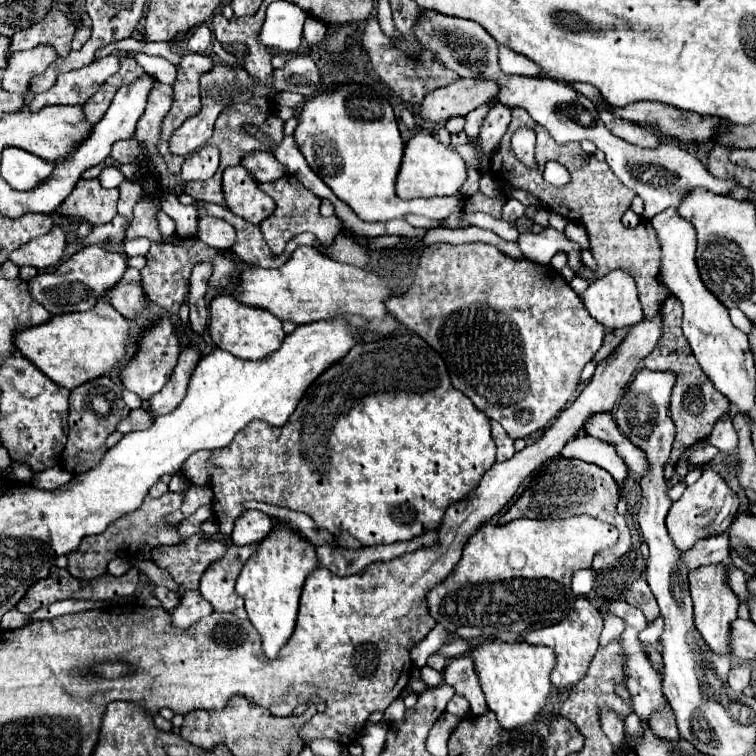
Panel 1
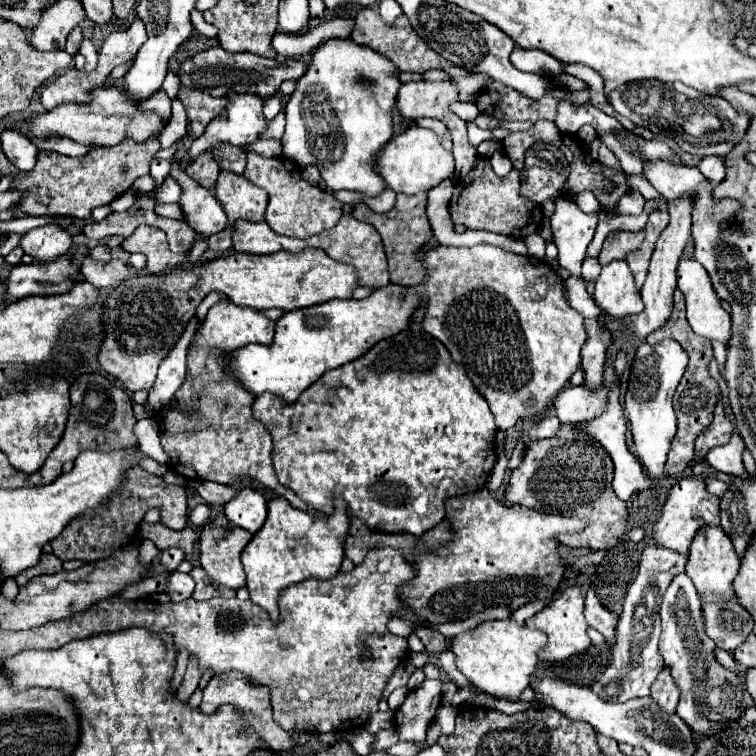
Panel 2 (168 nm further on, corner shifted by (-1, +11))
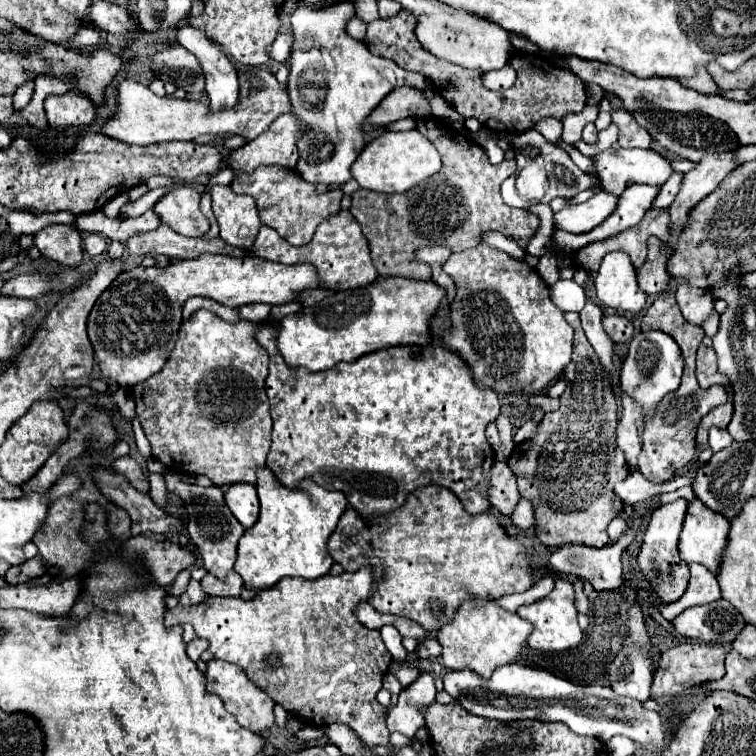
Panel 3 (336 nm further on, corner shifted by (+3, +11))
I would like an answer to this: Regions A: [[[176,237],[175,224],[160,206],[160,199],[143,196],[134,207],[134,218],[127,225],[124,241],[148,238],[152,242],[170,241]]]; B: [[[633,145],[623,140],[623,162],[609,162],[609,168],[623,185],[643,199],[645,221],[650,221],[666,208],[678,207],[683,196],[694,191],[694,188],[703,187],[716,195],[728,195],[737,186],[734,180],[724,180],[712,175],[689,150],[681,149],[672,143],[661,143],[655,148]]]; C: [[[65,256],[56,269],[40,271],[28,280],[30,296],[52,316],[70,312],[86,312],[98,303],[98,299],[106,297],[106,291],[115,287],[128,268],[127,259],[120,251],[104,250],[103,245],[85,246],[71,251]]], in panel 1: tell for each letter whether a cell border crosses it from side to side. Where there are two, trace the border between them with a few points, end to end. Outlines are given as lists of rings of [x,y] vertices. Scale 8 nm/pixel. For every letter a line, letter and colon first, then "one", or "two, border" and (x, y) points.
A: two, border (160, 208), (156, 212), (155, 218), (158, 229), (166, 240)
B: one
C: one

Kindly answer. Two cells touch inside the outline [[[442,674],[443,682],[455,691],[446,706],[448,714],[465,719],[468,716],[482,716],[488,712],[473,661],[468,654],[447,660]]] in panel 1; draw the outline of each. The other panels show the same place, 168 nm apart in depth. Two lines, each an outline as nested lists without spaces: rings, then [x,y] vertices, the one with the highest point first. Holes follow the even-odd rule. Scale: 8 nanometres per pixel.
[[[468,654],[447,660],[443,669],[443,682],[451,686],[455,694],[463,695],[470,705],[470,716],[482,716],[488,712],[485,696]]]
[[[455,694],[447,703],[446,711],[448,714],[465,719],[465,717],[470,716],[469,701],[463,695]]]

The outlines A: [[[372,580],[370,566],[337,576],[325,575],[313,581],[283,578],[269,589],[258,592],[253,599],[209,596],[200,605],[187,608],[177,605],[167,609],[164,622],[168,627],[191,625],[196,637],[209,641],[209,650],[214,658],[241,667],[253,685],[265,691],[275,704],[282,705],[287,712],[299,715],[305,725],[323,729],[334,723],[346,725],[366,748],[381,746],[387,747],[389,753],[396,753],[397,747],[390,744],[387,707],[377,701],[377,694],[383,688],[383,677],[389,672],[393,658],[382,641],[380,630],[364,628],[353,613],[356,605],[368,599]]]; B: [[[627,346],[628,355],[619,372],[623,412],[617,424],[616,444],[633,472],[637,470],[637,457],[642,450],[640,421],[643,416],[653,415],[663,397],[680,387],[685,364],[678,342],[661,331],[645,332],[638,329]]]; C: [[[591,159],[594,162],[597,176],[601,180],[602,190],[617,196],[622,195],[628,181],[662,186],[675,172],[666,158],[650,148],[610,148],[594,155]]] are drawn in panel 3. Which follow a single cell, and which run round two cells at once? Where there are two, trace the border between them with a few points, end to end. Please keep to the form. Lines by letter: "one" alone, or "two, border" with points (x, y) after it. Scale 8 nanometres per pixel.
A: one
B: two, border (623, 392), (629, 394), (639, 404), (643, 415)
C: one

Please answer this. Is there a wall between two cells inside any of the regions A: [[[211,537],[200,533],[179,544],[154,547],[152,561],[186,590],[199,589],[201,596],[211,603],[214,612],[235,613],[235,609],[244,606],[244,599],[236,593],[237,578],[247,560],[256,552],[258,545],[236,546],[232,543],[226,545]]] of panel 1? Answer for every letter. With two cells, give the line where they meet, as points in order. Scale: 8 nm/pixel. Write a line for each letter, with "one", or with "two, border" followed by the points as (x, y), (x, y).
A: two, border (228, 545), (222, 558), (213, 562), (200, 576), (198, 588)

